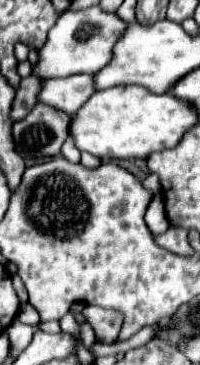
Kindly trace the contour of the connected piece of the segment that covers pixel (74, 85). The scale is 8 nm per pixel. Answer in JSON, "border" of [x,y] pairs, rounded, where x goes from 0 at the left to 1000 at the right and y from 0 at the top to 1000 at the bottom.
{"border":[[[455,203],[255,214],[215,225],[195,279],[255,285],[265,296],[295,296],[365,318],[475,258],[475,247],[475,208]]]}

